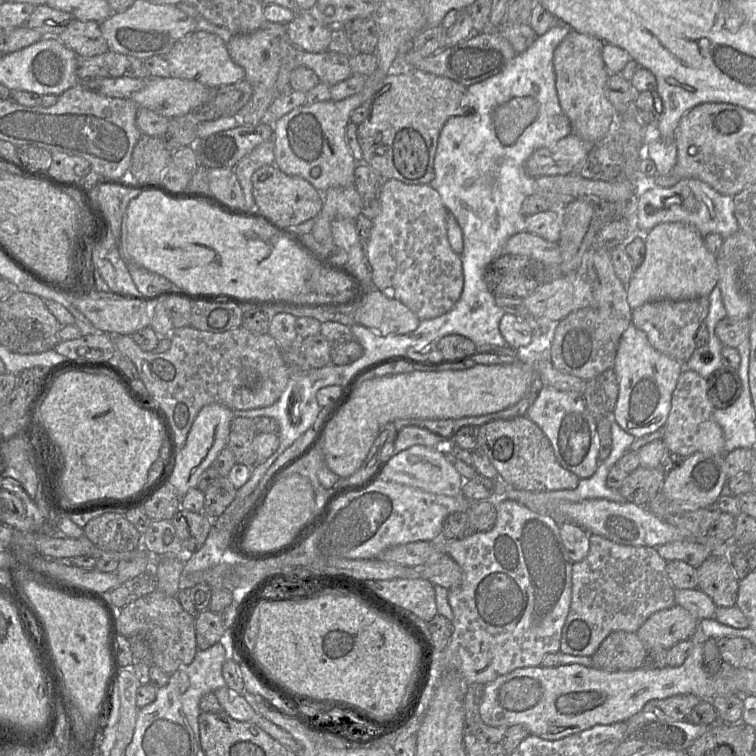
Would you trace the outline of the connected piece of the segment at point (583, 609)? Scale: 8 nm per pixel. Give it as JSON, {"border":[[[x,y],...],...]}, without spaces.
{"border":[[[590,534],[586,558],[572,566],[571,605],[562,629],[559,651],[574,656],[592,657],[609,634],[616,631],[637,633],[650,616],[674,606],[675,588],[666,571],[667,563],[656,548],[624,546]]]}

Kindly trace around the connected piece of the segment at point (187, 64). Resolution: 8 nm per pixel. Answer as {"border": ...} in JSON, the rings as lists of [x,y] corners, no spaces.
{"border":[[[195,31],[179,40],[165,55],[170,67],[170,77],[195,80],[209,88],[234,84],[245,78],[245,70],[230,57],[226,43],[217,35]]]}

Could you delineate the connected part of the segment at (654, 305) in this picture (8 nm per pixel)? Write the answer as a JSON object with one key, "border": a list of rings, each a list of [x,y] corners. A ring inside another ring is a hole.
{"border":[[[708,297],[681,301],[660,299],[632,309],[631,323],[646,334],[649,343],[657,351],[685,365],[698,348],[695,336],[701,324],[705,322],[708,311]]]}

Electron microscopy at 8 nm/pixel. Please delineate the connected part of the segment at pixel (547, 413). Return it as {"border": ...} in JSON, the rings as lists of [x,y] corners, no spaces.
{"border":[[[544,386],[526,416],[549,439],[558,462],[565,469],[580,479],[589,478],[596,472],[600,463],[597,420],[588,411],[583,394]]]}

